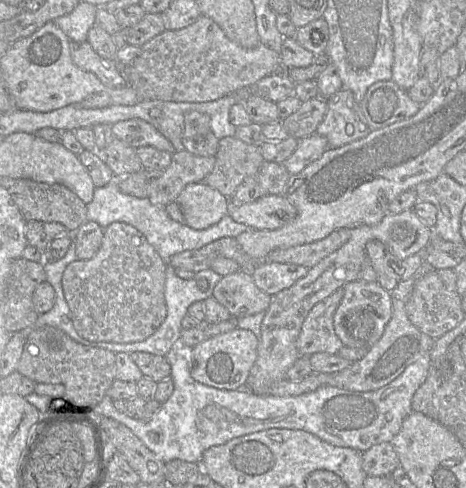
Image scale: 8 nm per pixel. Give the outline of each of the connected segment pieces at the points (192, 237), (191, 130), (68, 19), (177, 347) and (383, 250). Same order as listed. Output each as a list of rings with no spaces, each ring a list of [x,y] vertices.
[[[116,180],[103,187],[95,187],[93,199],[87,204],[87,220],[98,223],[103,229],[114,222],[123,222],[135,227],[165,261],[168,261],[175,254],[199,249],[220,238],[236,238],[241,233],[251,229],[245,224],[236,222],[229,213],[206,229],[193,229],[186,224],[173,220],[167,214],[165,206],[154,204],[146,198],[124,194],[120,191]]]
[[[189,111],[184,116],[183,148],[197,156],[215,156],[219,140],[211,130],[208,114]]]
[[[80,1],[72,12],[56,18],[53,22],[71,41],[85,42],[89,29],[94,26],[97,9],[94,4]]]
[[[179,338],[166,358],[174,384],[172,395],[148,422],[118,411],[105,395],[94,407],[94,415],[112,418],[127,426],[163,462],[175,459],[200,463],[205,450],[229,440],[271,428],[304,430],[321,440],[361,452],[375,444],[390,442],[413,411],[412,398],[426,380],[430,352],[426,353],[388,385],[372,391],[351,391],[325,385],[298,396],[256,395],[247,389],[217,389],[197,382],[190,375],[193,348]]]
[[[370,240],[366,244],[366,255],[377,275],[377,283],[388,292],[398,284],[400,277],[397,274],[398,259],[379,240]]]

